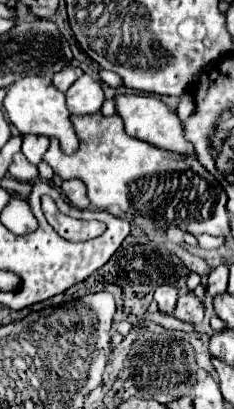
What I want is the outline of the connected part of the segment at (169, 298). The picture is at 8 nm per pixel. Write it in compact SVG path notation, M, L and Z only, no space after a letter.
M162 284L154 292L154 300L158 302L162 312L172 312L174 306L176 306L176 300L178 300L178 292L176 292L176 288L172 284Z

